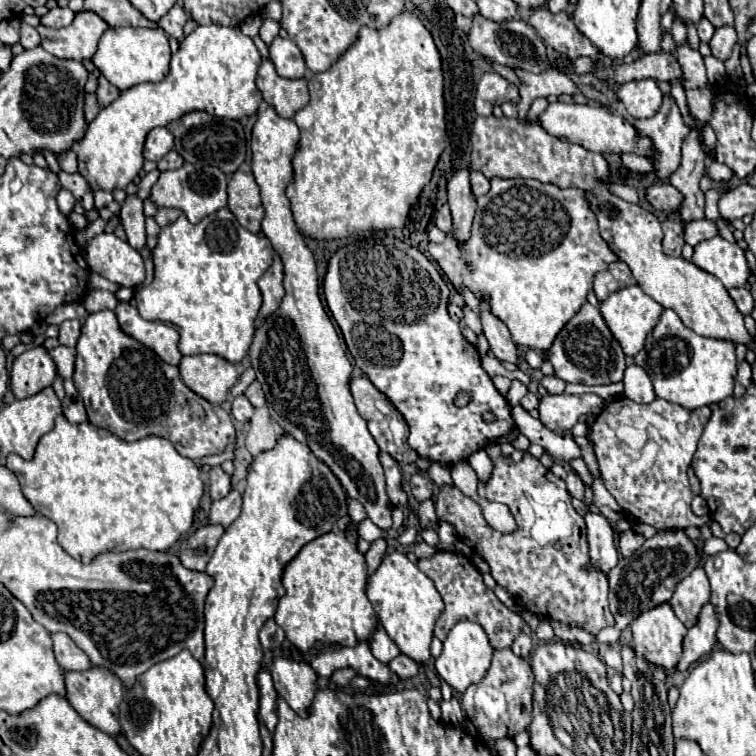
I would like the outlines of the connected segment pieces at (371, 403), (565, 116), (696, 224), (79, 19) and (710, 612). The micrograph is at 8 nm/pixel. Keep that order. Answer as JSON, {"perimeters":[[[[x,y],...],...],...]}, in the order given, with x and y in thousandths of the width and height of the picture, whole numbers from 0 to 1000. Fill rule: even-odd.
{"perimeters":[[[[466,499],[460,504],[460,512],[466,517],[466,525],[468,525],[468,533],[471,533],[471,541],[474,546],[484,554],[487,560],[487,570],[489,575],[495,578],[495,583],[500,586],[503,597],[513,599],[519,607],[524,607],[526,612],[548,612],[553,607],[550,597],[542,594],[542,589],[537,586],[540,581],[540,562],[534,557],[534,552],[524,544],[524,538],[489,507],[487,499]]],[[[728,136],[720,149],[714,149],[712,163],[725,173],[728,179],[746,184],[751,189],[765,189],[772,197],[783,202],[841,202],[841,205],[860,205],[862,202],[862,189],[854,181],[844,181],[841,171],[825,157],[812,149],[807,149],[802,142],[788,139],[788,136],[775,136],[775,139],[749,139],[749,136]]],[[[929,290],[929,292],[915,292],[910,295],[907,300],[907,321],[913,321],[915,327],[923,324],[926,319],[931,316],[942,316],[950,311],[950,303],[947,303],[947,295],[944,292],[937,292],[937,290]]],[[[106,15],[101,17],[101,25],[85,36],[85,38],[66,38],[53,32],[48,36],[56,49],[56,62],[79,75],[79,78],[122,78],[127,70],[130,52],[143,38],[143,30],[132,25],[122,15]]],[[[942,798],[931,800],[931,808],[926,808],[926,819],[921,829],[913,829],[905,843],[905,866],[897,877],[897,888],[907,890],[910,882],[923,874],[929,866],[937,866],[947,851],[947,806]]]]}

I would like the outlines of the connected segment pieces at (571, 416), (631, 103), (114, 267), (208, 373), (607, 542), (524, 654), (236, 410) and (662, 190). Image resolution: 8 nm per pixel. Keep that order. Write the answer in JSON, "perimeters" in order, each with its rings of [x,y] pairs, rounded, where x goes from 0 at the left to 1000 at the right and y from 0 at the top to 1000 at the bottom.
{"perimeters":[[[[720,522],[714,528],[712,544],[714,557],[735,573],[754,570],[767,549],[772,546],[794,546],[799,541],[799,528],[791,522]]],[[[844,104],[817,115],[817,131],[828,139],[831,152],[839,157],[862,155],[876,136],[876,120],[868,104]]],[[[151,308],[124,311],[111,329],[119,356],[161,380],[180,380],[190,372],[190,345],[180,329]]],[[[288,470],[241,472],[235,488],[246,512],[280,536],[291,536],[315,501],[312,485]]],[[[778,676],[772,681],[772,689],[775,689],[775,700],[778,700],[778,721],[780,721],[783,747],[788,753],[804,758],[817,745],[812,702],[796,681],[783,679],[783,676]]],[[[688,837],[677,853],[677,861],[690,869],[690,872],[698,872],[701,869],[701,861],[704,861],[704,845],[696,840],[696,837]]],[[[315,522],[310,530],[307,530],[307,549],[312,557],[331,557],[336,546],[336,538],[333,533],[328,530],[325,522]]],[[[868,242],[868,245],[862,245],[857,250],[854,261],[857,261],[857,269],[865,276],[881,279],[881,282],[897,279],[899,271],[902,271],[902,266],[905,266],[902,255],[892,245],[886,245],[886,242]]]]}

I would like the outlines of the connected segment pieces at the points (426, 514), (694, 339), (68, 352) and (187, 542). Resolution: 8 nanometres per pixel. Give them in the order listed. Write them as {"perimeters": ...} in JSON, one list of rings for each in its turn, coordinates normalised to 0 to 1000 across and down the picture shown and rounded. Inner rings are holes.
{"perimeters":[[[[566,660],[566,663],[558,663],[556,671],[553,671],[553,689],[556,689],[556,700],[577,700],[579,694],[579,684],[577,684],[577,676],[574,676],[574,665]]],[[[886,409],[876,414],[854,459],[839,472],[839,478],[857,493],[870,525],[913,544],[958,530],[968,522],[974,504],[971,454],[921,443],[915,435],[905,433],[897,417],[886,417]]],[[[77,456],[74,462],[66,462],[63,470],[71,475],[74,485],[77,485],[77,493],[85,499],[85,501],[93,501],[95,493],[98,493],[98,475],[101,475],[101,464],[93,462],[93,459],[85,459],[85,456]]],[[[267,694],[254,708],[241,713],[235,737],[243,750],[257,755],[270,755],[275,739],[283,734],[283,726],[288,721],[288,713],[294,710],[296,697],[294,694]]]]}

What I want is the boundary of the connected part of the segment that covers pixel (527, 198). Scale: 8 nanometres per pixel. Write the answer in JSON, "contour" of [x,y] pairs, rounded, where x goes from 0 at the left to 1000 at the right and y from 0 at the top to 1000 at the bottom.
{"contour":[[[651,237],[648,253],[632,261],[622,316],[603,321],[598,306],[593,306],[585,321],[569,319],[566,332],[603,385],[622,382],[632,396],[640,396],[651,417],[675,435],[680,454],[706,464],[725,464],[730,459],[743,433],[775,401],[786,364],[817,345],[812,332],[794,313],[788,284],[778,274],[772,253],[765,247],[743,250],[730,242],[714,242],[712,237]]]}

